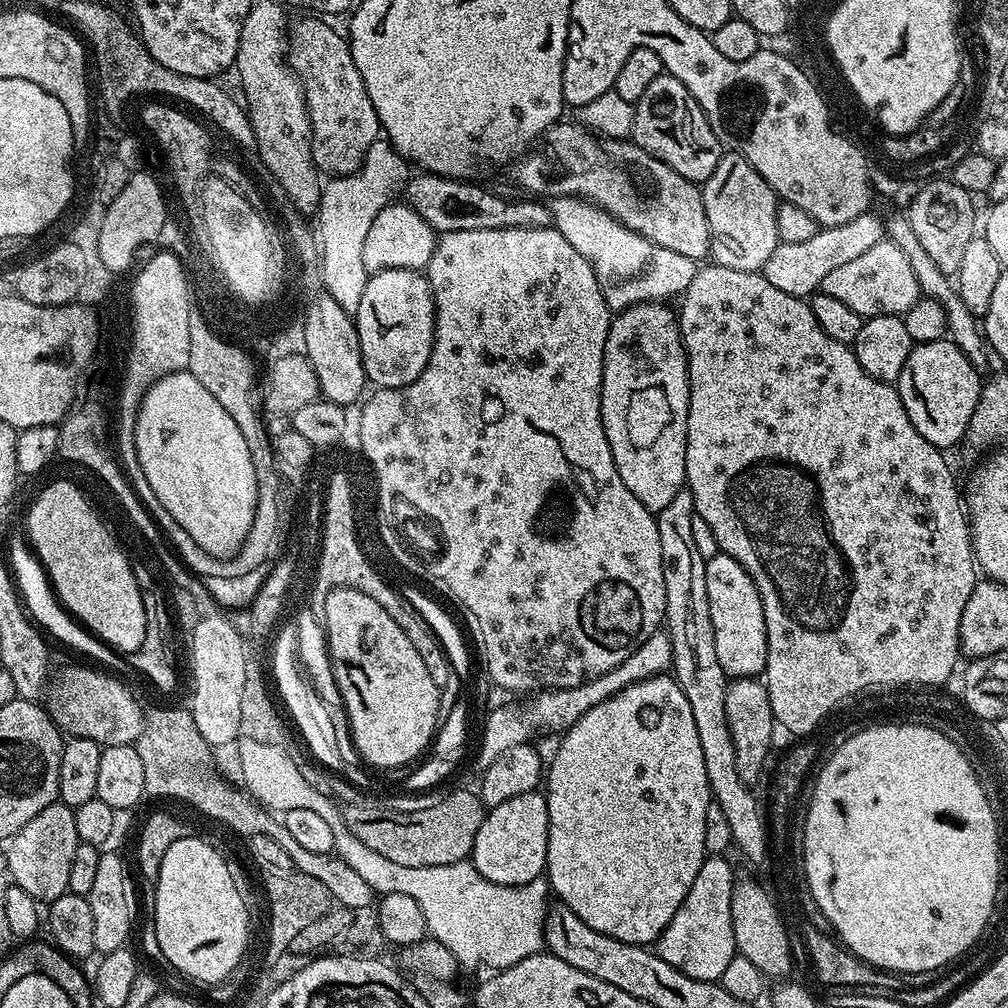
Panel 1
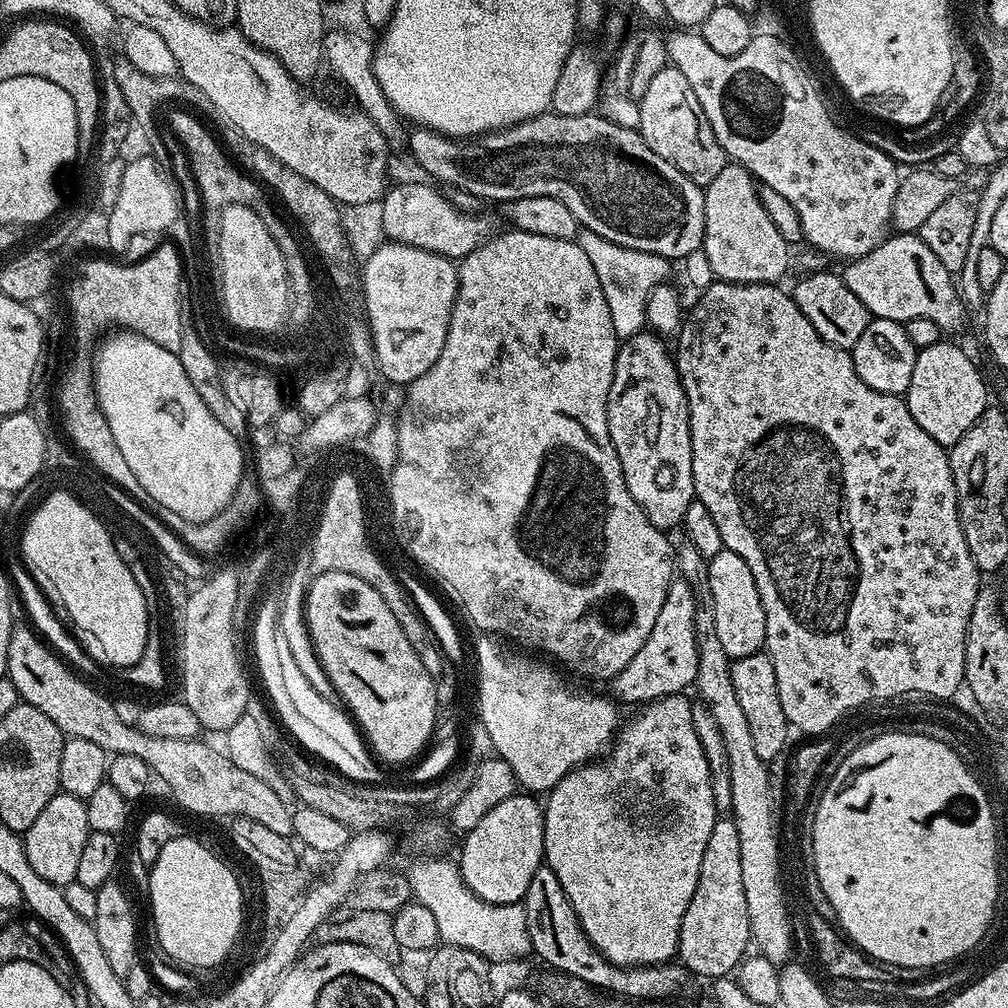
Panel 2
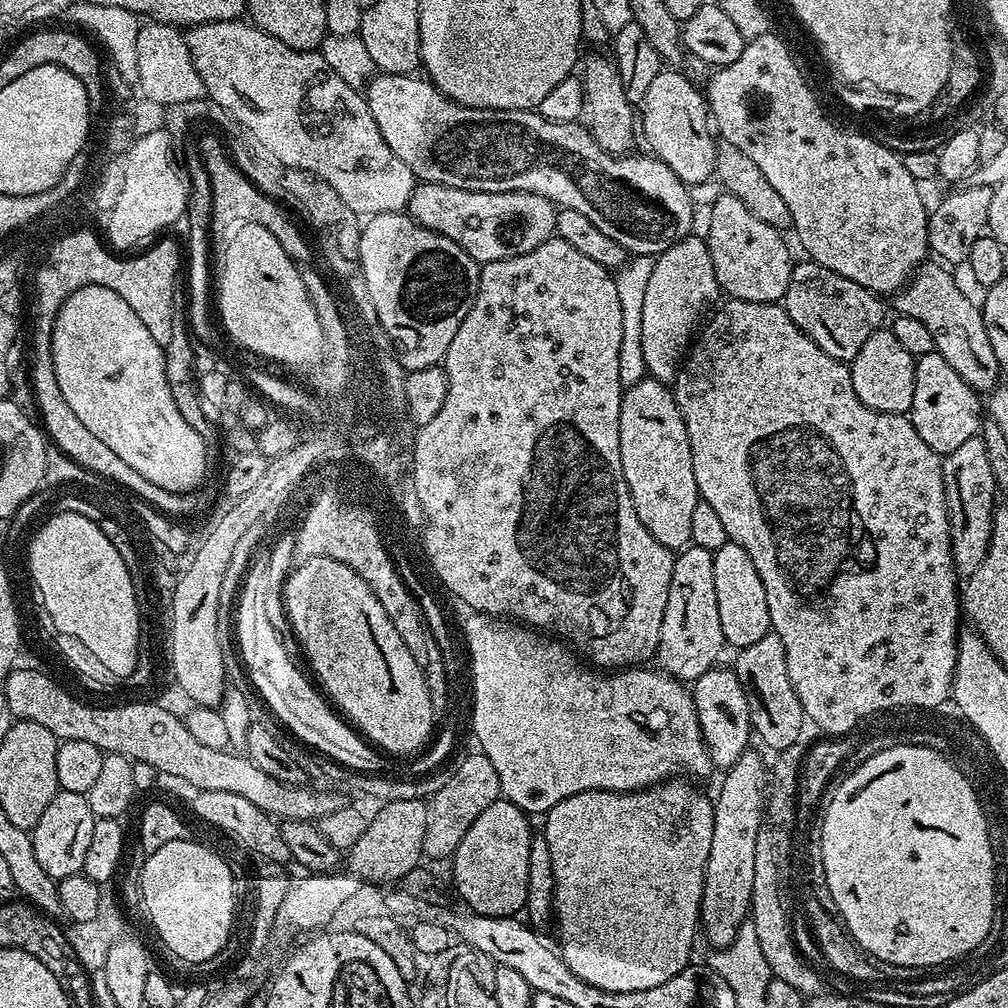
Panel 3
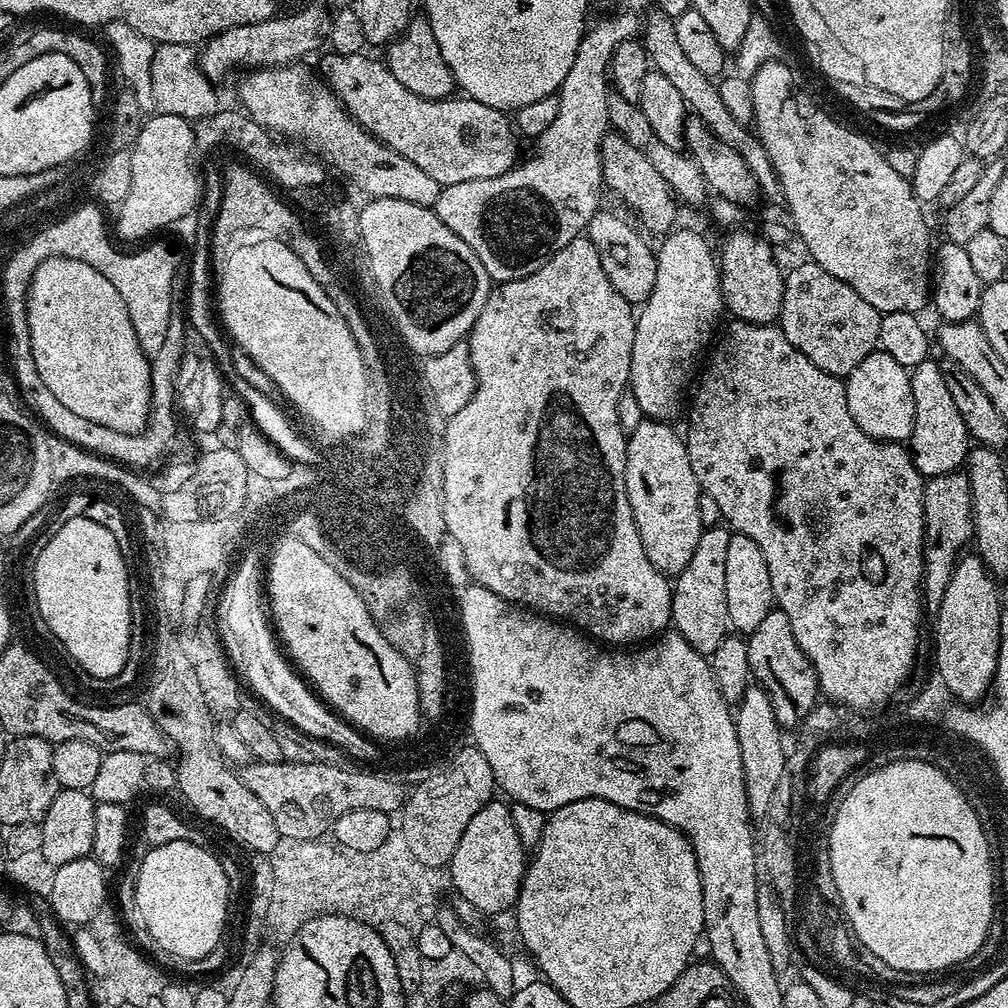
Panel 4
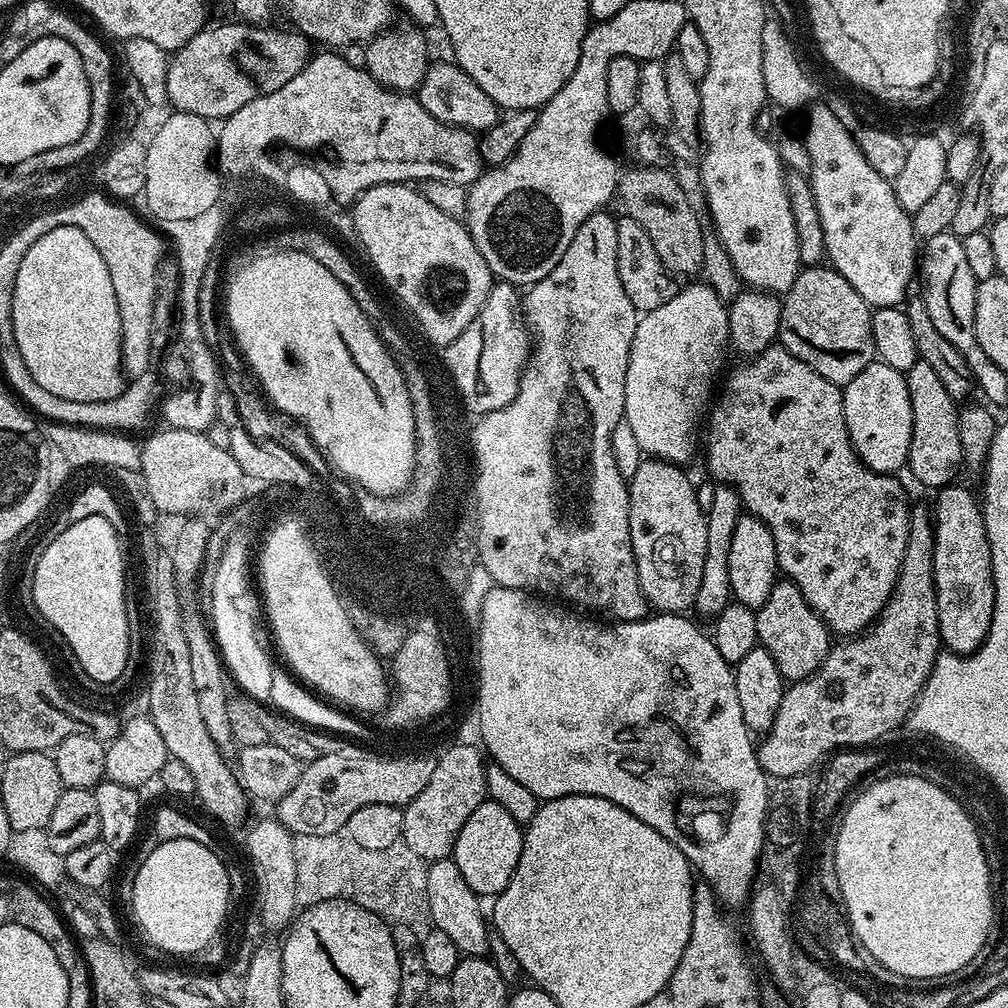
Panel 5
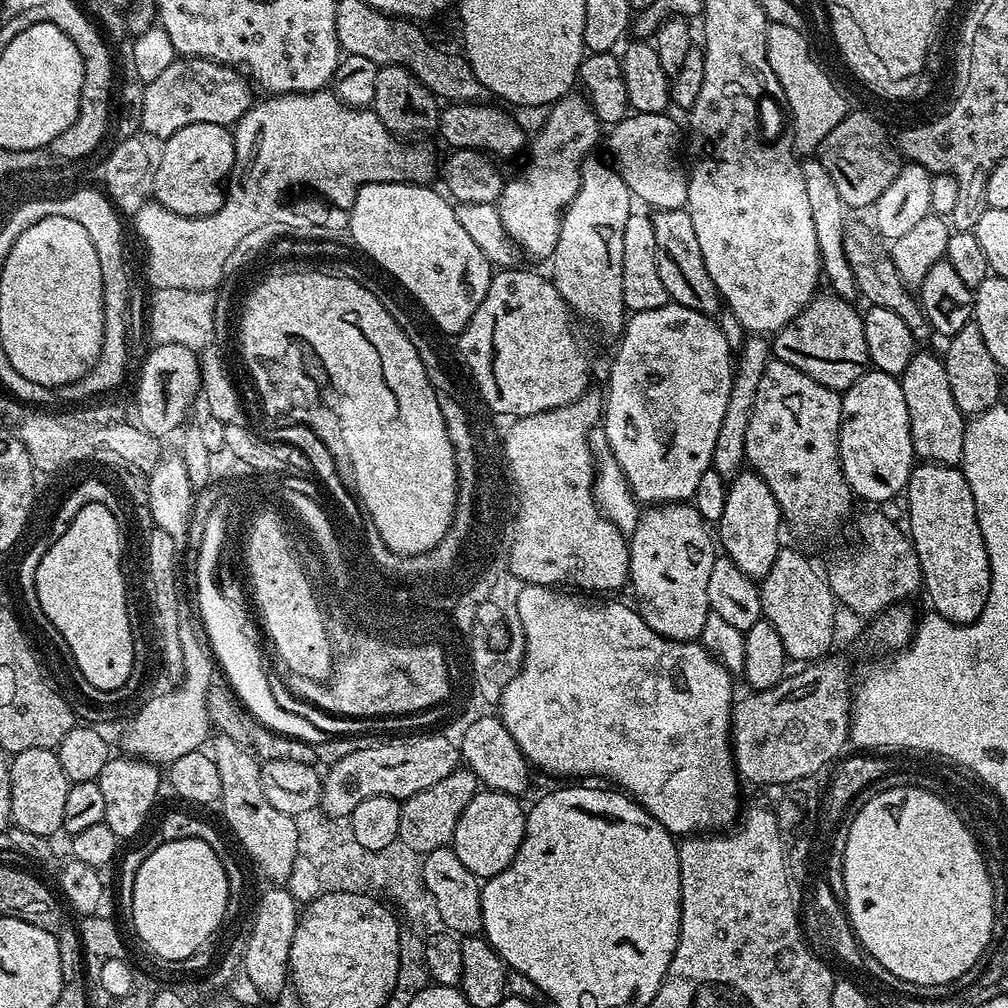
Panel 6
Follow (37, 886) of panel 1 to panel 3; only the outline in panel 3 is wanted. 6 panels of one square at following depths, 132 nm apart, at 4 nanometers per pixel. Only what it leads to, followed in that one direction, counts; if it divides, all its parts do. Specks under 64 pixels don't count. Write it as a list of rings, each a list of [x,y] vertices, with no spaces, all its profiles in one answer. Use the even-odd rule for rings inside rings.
[[[57,791],[56,797],[46,806],[42,818],[30,829],[34,854],[46,874],[57,882],[67,876],[78,876],[84,871],[86,849],[90,847],[90,838],[94,831],[96,815],[90,810],[87,795],[82,792]]]

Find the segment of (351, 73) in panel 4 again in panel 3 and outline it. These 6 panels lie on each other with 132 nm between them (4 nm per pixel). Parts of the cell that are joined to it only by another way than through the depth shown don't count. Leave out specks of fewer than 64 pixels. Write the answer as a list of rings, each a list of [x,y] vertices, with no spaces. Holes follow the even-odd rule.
[[[385,72],[374,75],[366,85],[370,114],[374,114],[374,122],[378,122],[378,130],[382,130],[386,146],[390,146],[390,150],[394,150],[394,154],[410,166],[417,181],[454,186],[458,190],[529,192],[544,196],[560,208],[578,210],[578,214],[590,218],[602,234],[614,238],[614,242],[632,256],[655,258],[693,231],[694,203],[689,185],[682,183],[674,170],[655,156],[629,154],[614,157],[594,142],[583,123],[550,122],[542,118],[539,111],[527,108],[471,108],[443,96],[431,80],[419,80],[418,77],[416,74],[399,76]]]

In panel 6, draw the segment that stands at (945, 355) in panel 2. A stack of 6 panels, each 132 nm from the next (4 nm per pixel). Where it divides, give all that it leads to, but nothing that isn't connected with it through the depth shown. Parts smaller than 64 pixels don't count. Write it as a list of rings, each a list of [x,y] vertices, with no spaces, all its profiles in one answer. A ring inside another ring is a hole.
[[[924,350],[917,351],[914,358],[910,358],[910,366],[906,366],[906,370],[899,377],[900,385],[902,386],[902,394],[906,398],[906,410],[910,414],[910,434],[912,435],[912,450],[913,453],[921,461],[930,464],[950,464],[953,466],[959,465],[962,461],[962,446],[964,445],[964,429],[966,427],[966,417],[958,410],[958,402],[954,402],[954,394],[950,394],[950,382],[946,378],[946,366],[943,359],[939,355],[936,356],[932,352],[924,352]]]

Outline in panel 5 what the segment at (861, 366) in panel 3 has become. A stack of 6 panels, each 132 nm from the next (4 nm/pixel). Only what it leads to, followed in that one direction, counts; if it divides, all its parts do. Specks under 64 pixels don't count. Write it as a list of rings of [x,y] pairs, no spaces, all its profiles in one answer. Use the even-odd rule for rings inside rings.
[[[879,358],[872,361],[870,366],[866,366],[866,370],[862,370],[862,374],[858,374],[858,378],[854,378],[848,384],[843,385],[844,394],[844,417],[846,418],[846,430],[850,434],[850,442],[854,446],[854,450],[859,454],[860,460],[867,468],[881,474],[899,473],[899,468],[903,469],[908,462],[908,451],[910,450],[910,442],[912,441],[912,407],[910,406],[910,390],[904,381],[905,373],[894,370],[894,366],[886,366]]]

